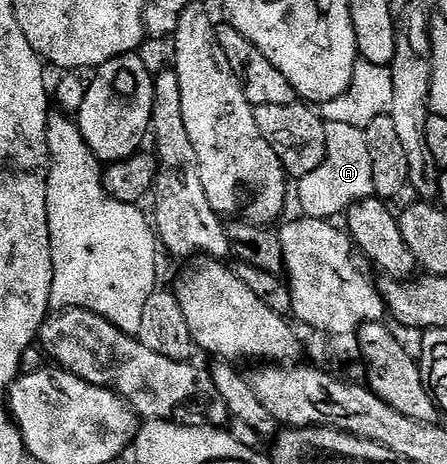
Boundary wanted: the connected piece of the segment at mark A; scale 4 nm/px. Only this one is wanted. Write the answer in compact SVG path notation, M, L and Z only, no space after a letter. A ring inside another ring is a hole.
M326 122L325 159L317 171L298 178L302 216L339 219L359 201L375 196L373 159L369 159L367 134L348 124ZM339 217L339 218L335 218Z

